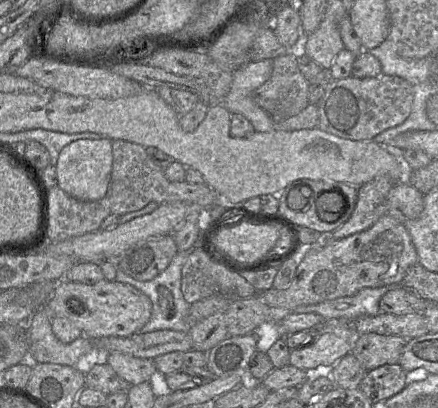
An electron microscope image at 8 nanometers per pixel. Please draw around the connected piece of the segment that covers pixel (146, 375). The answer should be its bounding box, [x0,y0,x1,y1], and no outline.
[107,352,156,386]

